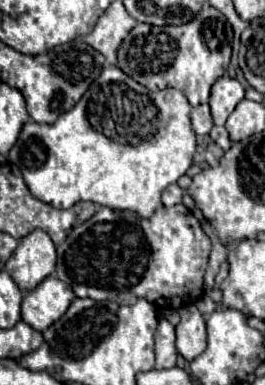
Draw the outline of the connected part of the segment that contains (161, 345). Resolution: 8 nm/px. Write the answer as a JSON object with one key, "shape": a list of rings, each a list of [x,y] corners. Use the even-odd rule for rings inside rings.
{"shape":[[[161,318],[155,330],[155,368],[173,368],[177,362],[177,348],[175,348],[175,326]]]}

